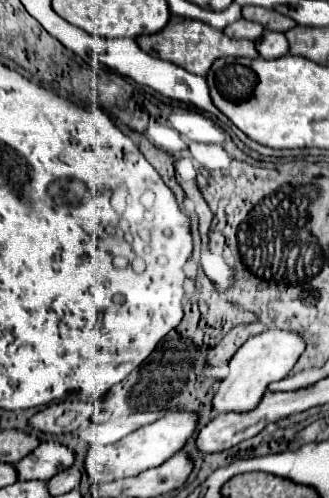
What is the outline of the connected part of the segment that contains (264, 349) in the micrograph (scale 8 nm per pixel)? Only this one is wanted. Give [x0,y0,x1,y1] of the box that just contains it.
[213,330,303,414]

